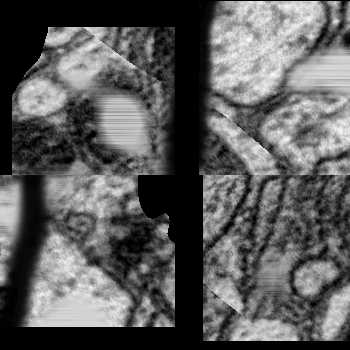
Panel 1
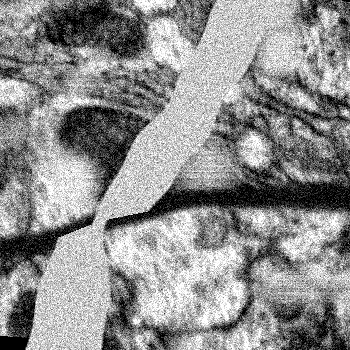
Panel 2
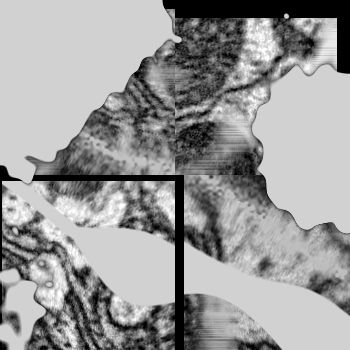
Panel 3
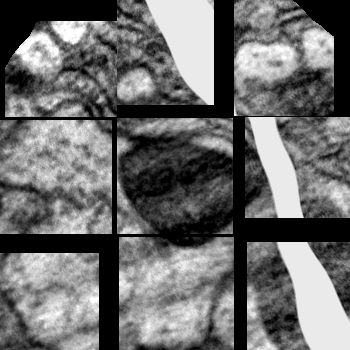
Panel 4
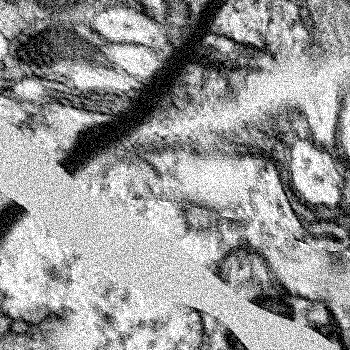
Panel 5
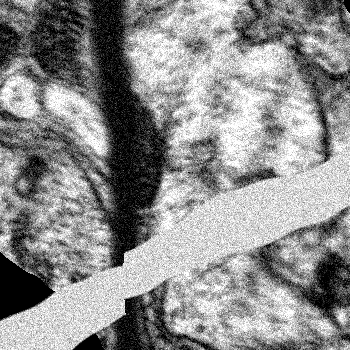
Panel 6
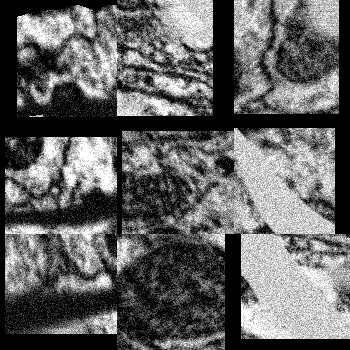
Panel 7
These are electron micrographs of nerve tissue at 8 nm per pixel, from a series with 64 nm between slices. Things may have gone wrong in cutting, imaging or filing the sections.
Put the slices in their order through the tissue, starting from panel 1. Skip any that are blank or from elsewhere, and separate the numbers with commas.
1, 3, 4, 7, 2, 6, 5

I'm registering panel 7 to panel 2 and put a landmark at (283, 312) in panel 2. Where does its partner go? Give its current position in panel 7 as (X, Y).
(73, 90)

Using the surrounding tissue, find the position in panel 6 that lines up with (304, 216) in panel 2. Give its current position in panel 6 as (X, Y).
(225, 292)

